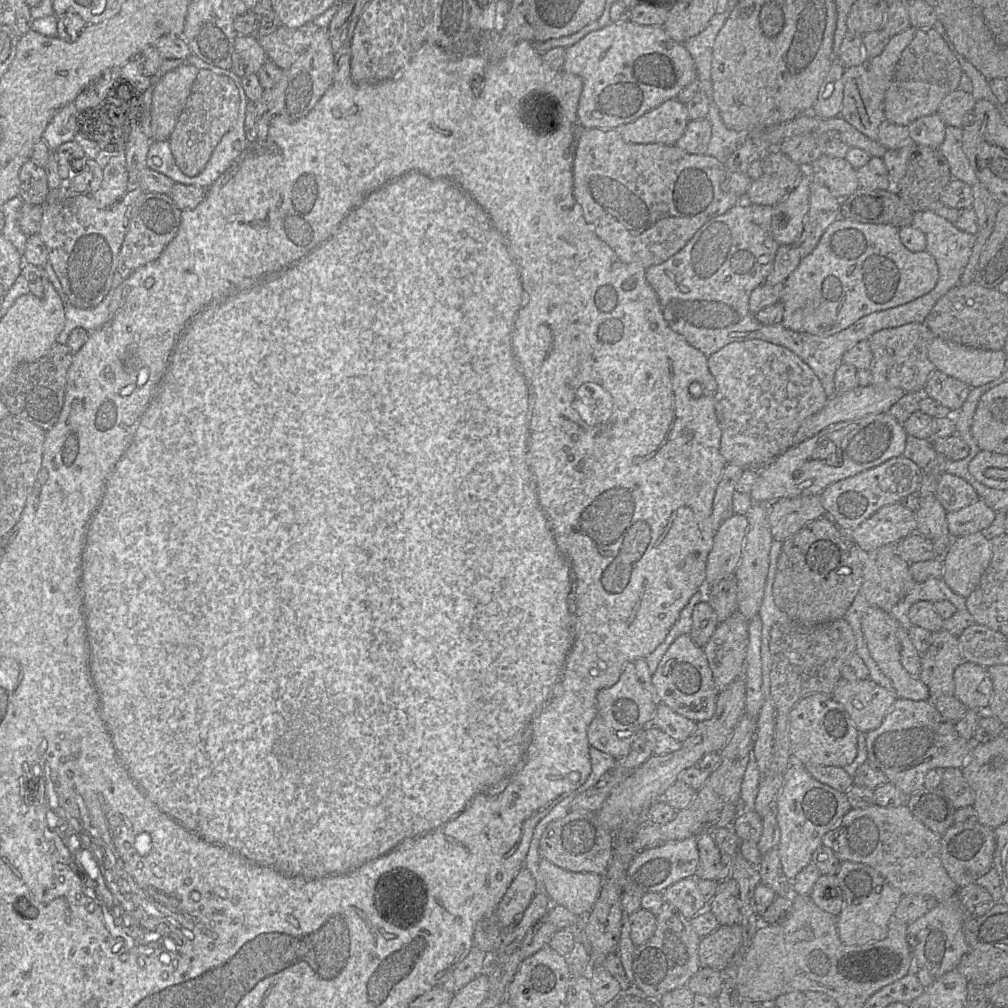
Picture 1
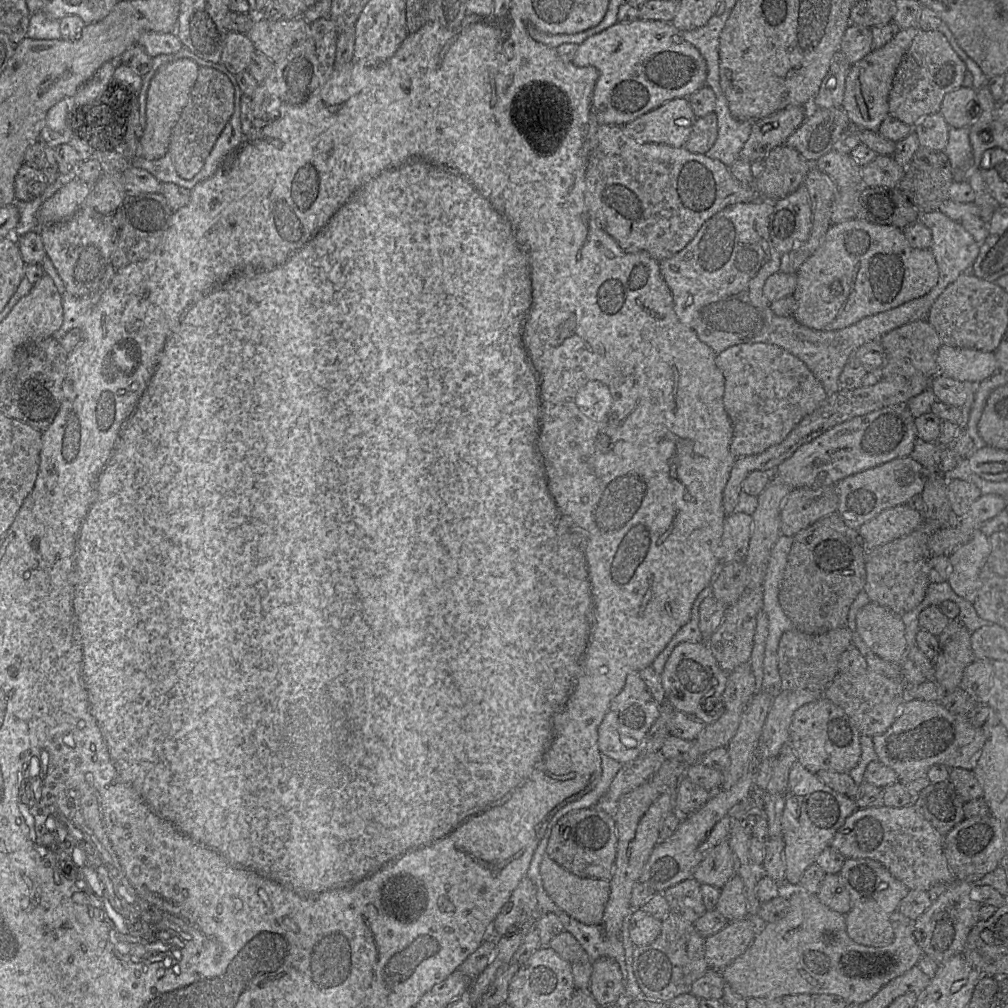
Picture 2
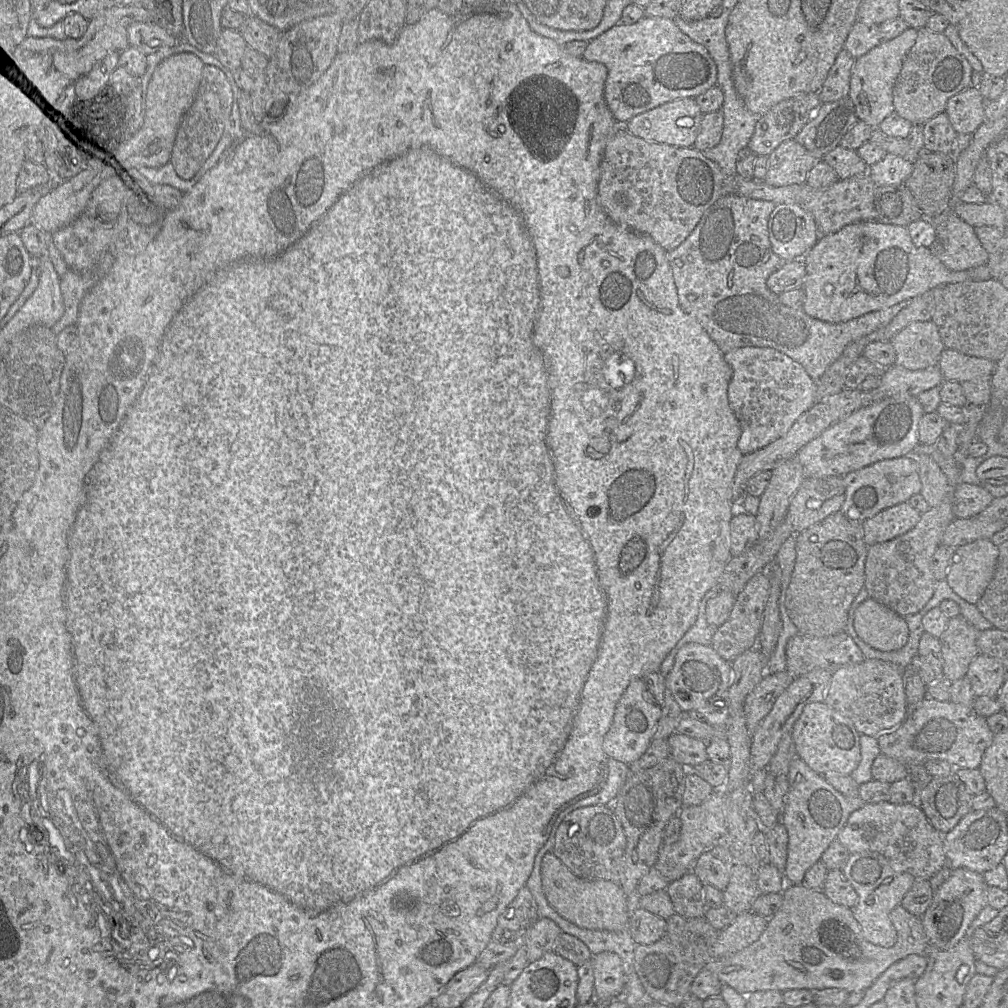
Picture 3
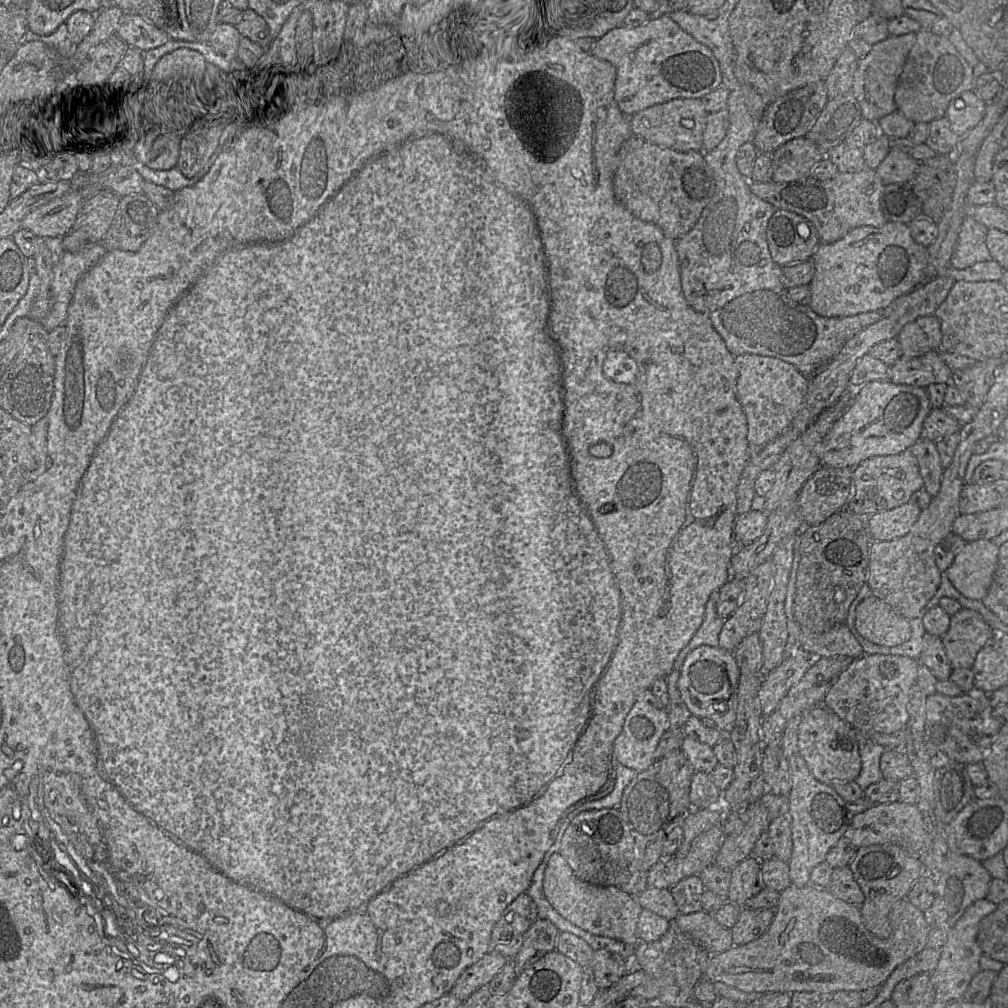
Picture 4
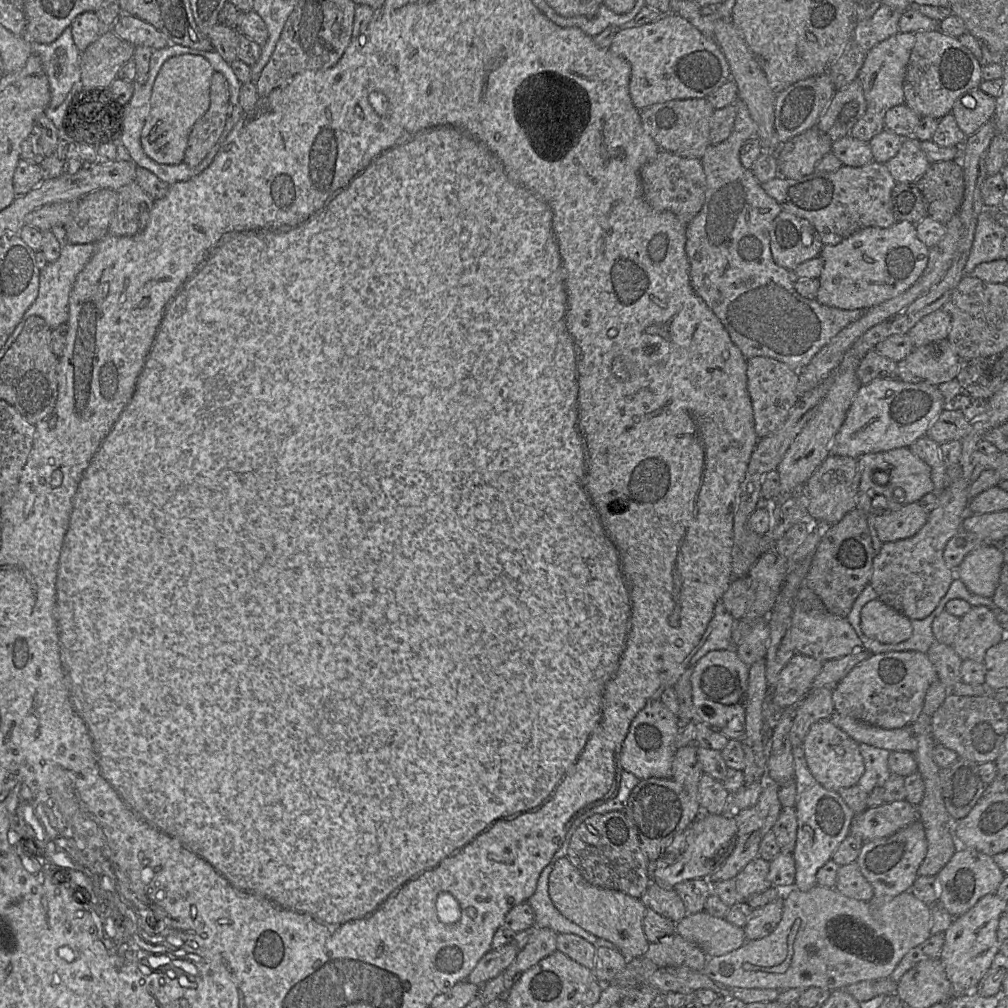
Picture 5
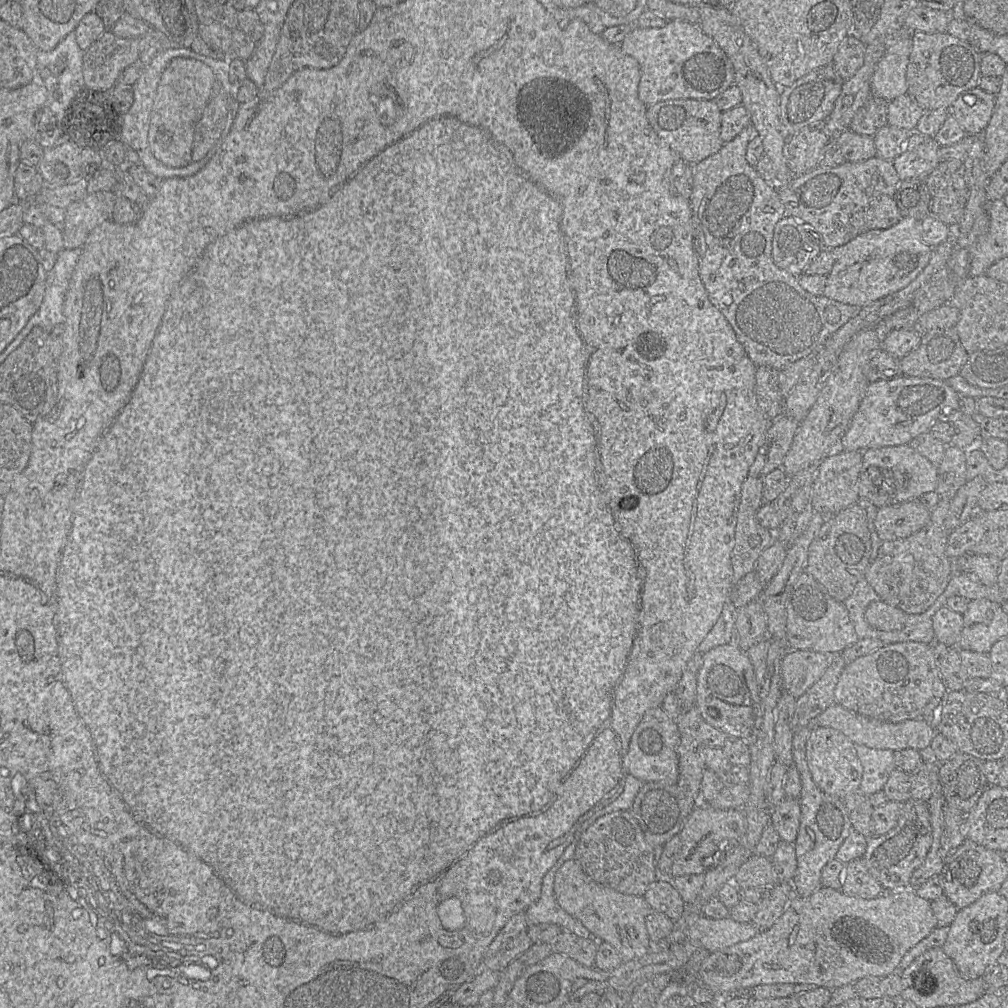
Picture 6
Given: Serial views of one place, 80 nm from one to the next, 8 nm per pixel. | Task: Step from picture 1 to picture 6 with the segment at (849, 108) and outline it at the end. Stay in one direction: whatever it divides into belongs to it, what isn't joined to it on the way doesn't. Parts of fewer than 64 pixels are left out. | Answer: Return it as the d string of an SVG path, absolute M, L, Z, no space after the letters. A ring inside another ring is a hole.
M912 37L890 43L871 77L871 96L890 102L907 93L906 71L912 44Z

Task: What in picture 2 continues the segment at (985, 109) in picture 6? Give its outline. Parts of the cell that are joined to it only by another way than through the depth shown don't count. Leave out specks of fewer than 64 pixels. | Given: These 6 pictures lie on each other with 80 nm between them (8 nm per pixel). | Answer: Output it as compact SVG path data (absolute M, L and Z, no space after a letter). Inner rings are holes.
M961 86L947 93L941 103L940 113L949 127L970 128L980 115L977 91L974 88Z

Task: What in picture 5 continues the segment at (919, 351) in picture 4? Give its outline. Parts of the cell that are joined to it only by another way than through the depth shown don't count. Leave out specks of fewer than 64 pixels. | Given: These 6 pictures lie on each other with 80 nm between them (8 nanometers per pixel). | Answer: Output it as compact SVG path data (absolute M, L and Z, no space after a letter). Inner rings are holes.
M942 308L923 317L907 333L914 348L945 339L951 326L951 316Z

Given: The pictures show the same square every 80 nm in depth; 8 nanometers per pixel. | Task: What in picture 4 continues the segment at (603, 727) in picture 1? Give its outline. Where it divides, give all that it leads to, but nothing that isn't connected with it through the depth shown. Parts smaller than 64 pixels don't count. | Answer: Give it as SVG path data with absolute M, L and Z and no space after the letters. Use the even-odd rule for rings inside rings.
M651 690L641 691L629 710L614 745L614 758L621 765L635 773L650 768L656 762L661 738L668 730L668 711L662 708Z

